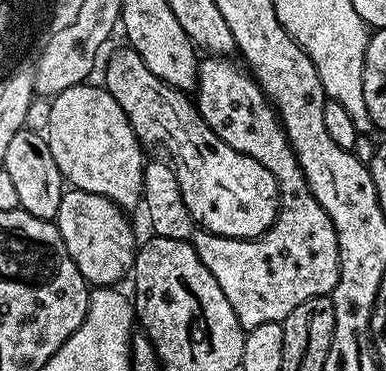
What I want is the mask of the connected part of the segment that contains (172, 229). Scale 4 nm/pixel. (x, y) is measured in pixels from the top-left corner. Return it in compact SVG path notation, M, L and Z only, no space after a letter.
M209 55L198 64L195 104L197 110L203 115L203 119L215 131L215 135L223 139L223 143L235 147L235 151L251 155L251 159L263 163L263 167L267 167L267 171L275 175L275 183L279 183L279 199L281 200L281 206L277 208L275 223L261 237L220 237L214 233L208 233L187 211L172 164L165 159L144 162L141 170L141 201L143 209L145 205L146 215L149 216L152 232L159 237L186 241L193 248L195 255L199 255L203 267L207 267L207 271L215 275L215 283L219 283L223 295L227 295L227 303L231 303L231 311L235 311L241 328L248 331L263 323L284 322L285 317L291 315L295 307L299 307L299 303L307 303L307 299L312 297L332 294L341 274L341 268L339 267L339 243L335 235L335 227L327 211L319 207L299 167L295 151L285 134L285 128L281 126L281 120L277 118L276 109L273 108L273 104L265 96L263 90L258 87L253 74L242 68L236 60L234 61L225 55Z

